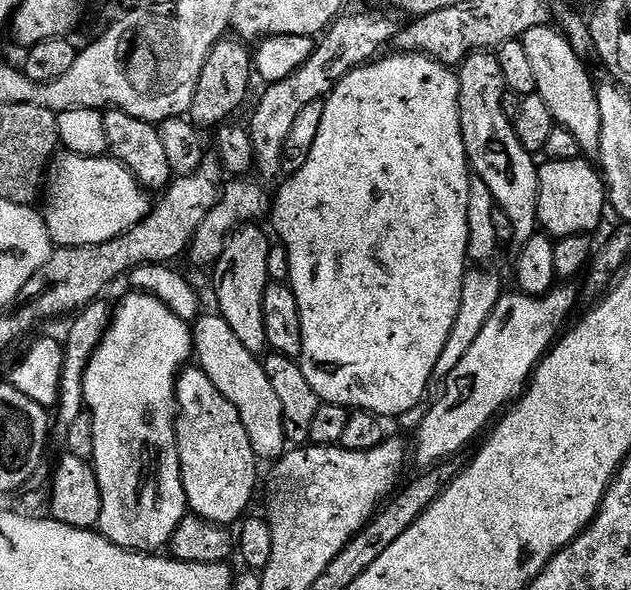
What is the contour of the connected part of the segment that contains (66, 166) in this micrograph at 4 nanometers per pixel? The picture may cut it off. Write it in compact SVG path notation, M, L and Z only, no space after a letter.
M61 153L49 164L43 188L43 214L57 247L99 245L127 233L150 213L146 188L112 157L92 159Z

